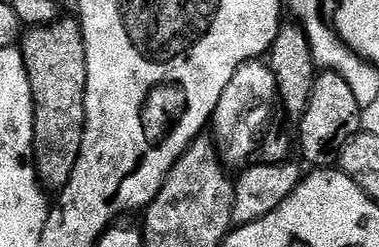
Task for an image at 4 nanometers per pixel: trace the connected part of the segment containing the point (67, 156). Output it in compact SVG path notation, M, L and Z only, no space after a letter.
M58 20L40 28L26 29L19 42L33 97L33 165L37 168L38 182L49 192L60 192L67 180L71 180L71 172L75 172L75 160L79 160L85 131L87 52L81 40L80 25L64 26L63 22Z

